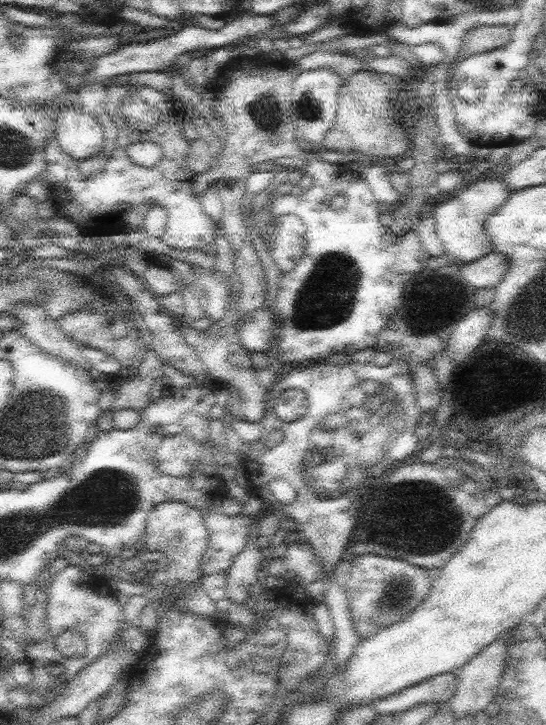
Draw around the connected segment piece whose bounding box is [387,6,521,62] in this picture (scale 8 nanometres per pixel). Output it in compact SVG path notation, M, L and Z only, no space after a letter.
M509 6L509 8L503 8L503 10L497 10L497 12L473 12L473 14L465 14L465 16L457 16L455 20L445 20L445 22L435 22L435 24L423 24L419 28L407 28L403 22L395 22L389 30L387 30L387 36L401 42L401 44L407 44L409 48L413 46L419 46L419 44L427 44L427 42L437 42L443 50L445 50L445 56L449 58L447 62L455 62L453 58L457 58L457 52L461 50L461 40L463 36L467 34L467 30L475 28L477 24L487 24L487 26L509 26L513 28L521 18L521 10L519 6Z

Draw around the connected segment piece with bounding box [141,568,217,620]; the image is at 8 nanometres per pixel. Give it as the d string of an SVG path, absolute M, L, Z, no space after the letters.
M201 568L201 574L199 574L199 580L195 584L189 584L185 588L175 588L173 584L157 584L157 586L143 586L141 590L141 596L147 598L149 602L145 604L155 608L157 606L163 606L167 610L175 610L175 612L181 612L181 614L191 614L191 616L197 616L201 620L213 620L215 614L217 614L217 602L213 602L207 592L201 588L201 580L205 578L203 574L203 568Z

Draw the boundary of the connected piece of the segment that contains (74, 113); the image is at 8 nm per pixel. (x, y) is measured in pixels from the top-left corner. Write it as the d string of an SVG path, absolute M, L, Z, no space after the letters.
M79 106L61 112L57 118L55 140L59 148L75 162L97 156L97 152L101 152L105 146L103 134L105 132L99 120Z

